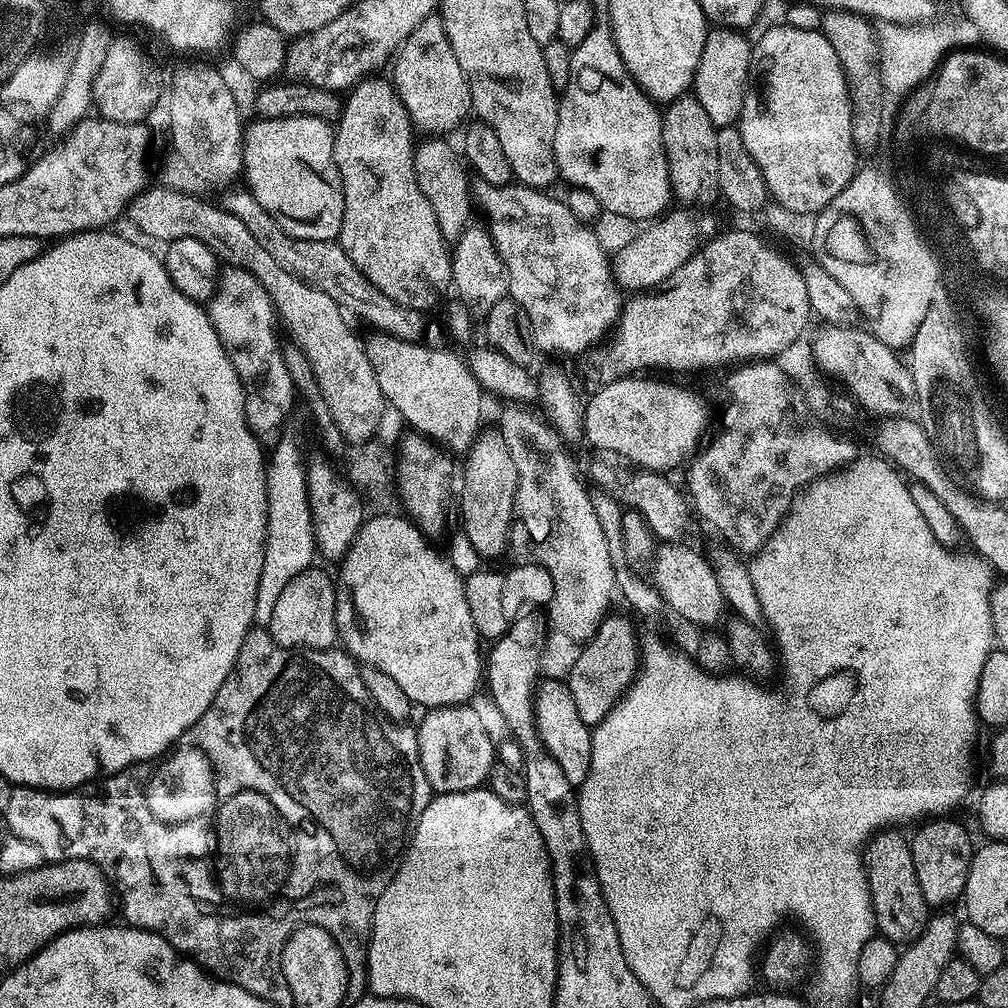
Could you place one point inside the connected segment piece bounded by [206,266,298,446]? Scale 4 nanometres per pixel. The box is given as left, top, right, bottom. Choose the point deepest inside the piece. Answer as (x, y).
(241, 312)

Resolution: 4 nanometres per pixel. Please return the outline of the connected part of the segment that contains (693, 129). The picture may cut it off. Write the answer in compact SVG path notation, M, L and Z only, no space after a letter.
M694 94L671 101L662 112L662 146L666 150L672 195L688 210L708 208L721 199L718 186L718 134L706 115L702 102Z

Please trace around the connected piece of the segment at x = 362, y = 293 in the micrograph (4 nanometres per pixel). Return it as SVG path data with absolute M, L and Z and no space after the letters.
M239 187L218 197L220 207L234 214L234 218L246 225L246 230L250 230L250 234L254 234L254 238L258 238L258 242L262 242L266 250L270 250L270 255L277 260L278 266L282 266L282 270L290 270L290 274L294 274L302 282L322 290L322 294L330 294L330 298L334 298L334 302L338 302L345 313L353 317L361 316L377 332L385 332L406 342L425 339L424 331L428 328L429 317L413 308L403 308L398 302L386 298L386 294L382 294L382 290L371 284L366 274L362 274L362 270L358 270L358 266L350 262L340 243L336 240L294 238L286 230L282 230L282 226L278 226L275 218L258 203L258 198L254 198L247 187Z

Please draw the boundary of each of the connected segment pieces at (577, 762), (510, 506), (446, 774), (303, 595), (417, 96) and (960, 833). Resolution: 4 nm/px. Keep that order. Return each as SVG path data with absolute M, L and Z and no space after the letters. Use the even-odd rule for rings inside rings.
M541 679L532 694L532 706L536 719L536 730L545 750L562 766L562 774L573 786L579 786L590 770L592 753L592 728L578 715L574 694L570 694L564 680Z
M499 427L483 429L467 449L462 470L460 514L462 534L469 538L483 559L494 558L507 549L513 524L514 498L519 480L516 465Z
M448 704L444 708L429 708L416 728L418 754L422 770L433 793L465 792L481 787L487 781L492 765L497 763L498 748L484 720L468 704Z
M319 566L302 570L302 574L298 574L298 578L292 579L282 589L282 595L278 597L278 603L274 606L274 610L270 614L270 622L266 627L269 634L274 638L274 642L283 648L322 650L333 647L338 640L336 634L336 585L333 577L327 576Z
M439 14L427 16L414 26L406 42L400 45L391 68L390 83L396 89L402 106L406 106L406 114L412 119L417 133L424 132L420 134L428 138L440 138L448 134L444 132L454 131L469 119L468 112L470 116L473 107L468 76L462 66L458 66L458 58L454 58L454 46L450 46L450 38L446 38Z
M932 818L921 823L920 828L910 836L914 874L918 874L918 886L922 886L922 898L926 898L929 909L944 910L947 904L961 899L970 874L970 862L974 851L972 836L952 818Z

